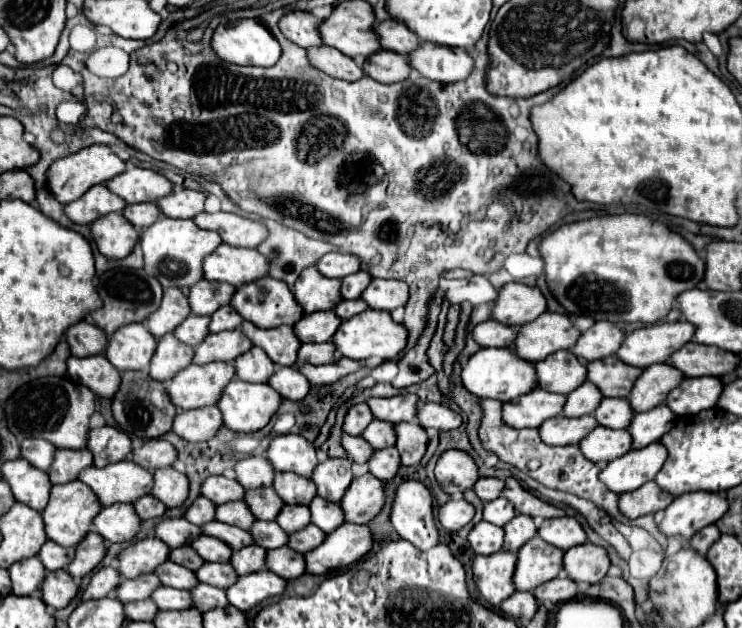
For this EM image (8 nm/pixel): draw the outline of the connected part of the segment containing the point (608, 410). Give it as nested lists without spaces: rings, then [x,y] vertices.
[[[602,399],[598,409],[594,411],[598,425],[610,429],[626,429],[632,419],[632,409],[626,399]]]

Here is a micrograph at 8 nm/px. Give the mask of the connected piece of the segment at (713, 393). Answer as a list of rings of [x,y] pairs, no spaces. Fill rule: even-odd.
[[[718,377],[684,379],[666,397],[666,405],[676,415],[696,415],[716,405],[722,393],[722,381]]]

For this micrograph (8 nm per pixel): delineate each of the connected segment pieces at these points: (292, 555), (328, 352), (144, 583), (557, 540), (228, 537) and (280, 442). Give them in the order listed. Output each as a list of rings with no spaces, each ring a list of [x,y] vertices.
[[[288,547],[270,549],[266,553],[266,569],[280,575],[282,579],[296,579],[304,573],[304,555]]]
[[[304,343],[298,349],[298,361],[310,365],[324,365],[334,361],[334,345],[328,343]]]
[[[142,575],[136,579],[122,579],[120,585],[112,591],[112,597],[126,603],[126,601],[138,601],[150,597],[150,593],[160,585],[158,577],[154,575]]]
[[[574,517],[544,519],[544,523],[538,527],[538,535],[546,543],[550,543],[562,551],[568,551],[570,547],[586,543],[586,533]]]
[[[208,521],[206,525],[200,525],[200,529],[202,529],[204,535],[216,537],[232,549],[242,549],[246,545],[252,545],[250,533],[246,533],[244,529],[238,529],[234,525],[226,525],[226,523],[220,523],[220,521]]]
[[[276,435],[266,449],[266,457],[276,471],[292,471],[302,477],[310,477],[318,463],[314,445],[302,435]]]

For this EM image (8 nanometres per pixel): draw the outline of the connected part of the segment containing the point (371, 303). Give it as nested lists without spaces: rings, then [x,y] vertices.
[[[372,279],[372,283],[364,289],[360,299],[366,301],[370,309],[392,311],[396,307],[406,305],[408,285],[396,279]]]

